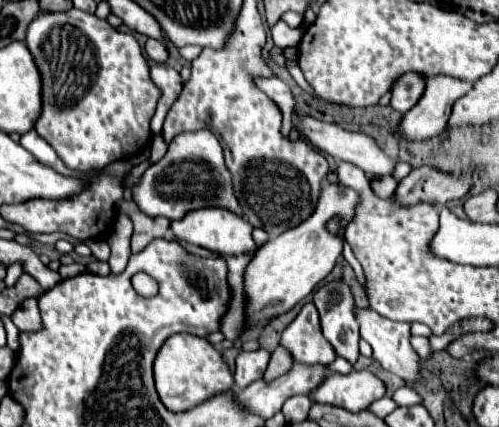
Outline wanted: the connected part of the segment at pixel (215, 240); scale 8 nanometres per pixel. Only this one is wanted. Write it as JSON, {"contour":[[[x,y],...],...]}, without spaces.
{"contour":[[[205,208],[205,210],[191,210],[191,214],[185,214],[185,218],[171,222],[171,230],[177,238],[187,240],[191,244],[209,248],[221,256],[227,254],[241,254],[245,250],[255,250],[255,242],[251,238],[251,226],[245,222],[239,214],[233,214],[231,210],[221,208]]]}

